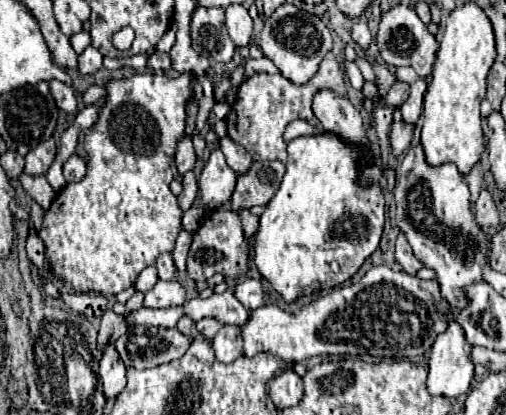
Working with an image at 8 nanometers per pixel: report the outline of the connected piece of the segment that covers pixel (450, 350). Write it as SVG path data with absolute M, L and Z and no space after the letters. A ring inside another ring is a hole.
M449 323L449 329L433 343L427 389L431 395L455 399L469 391L471 381L471 345L465 341L461 327L457 323Z

